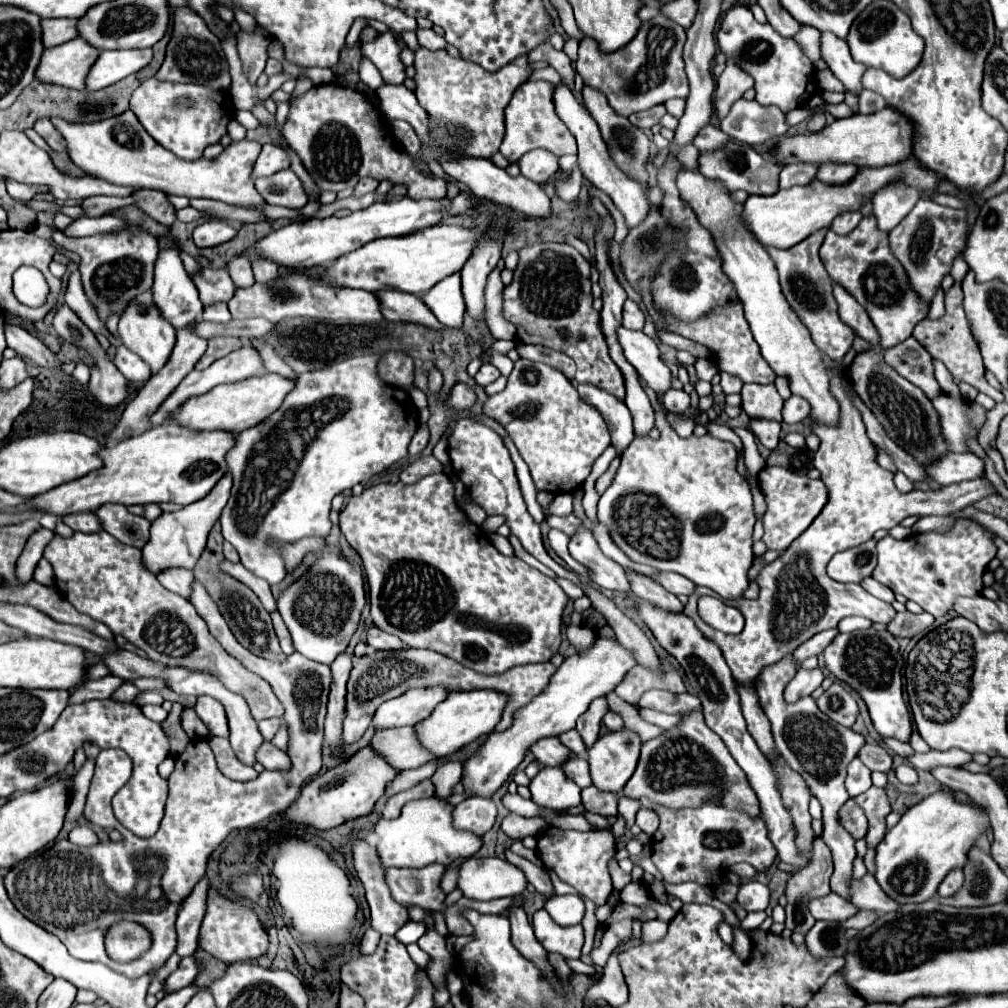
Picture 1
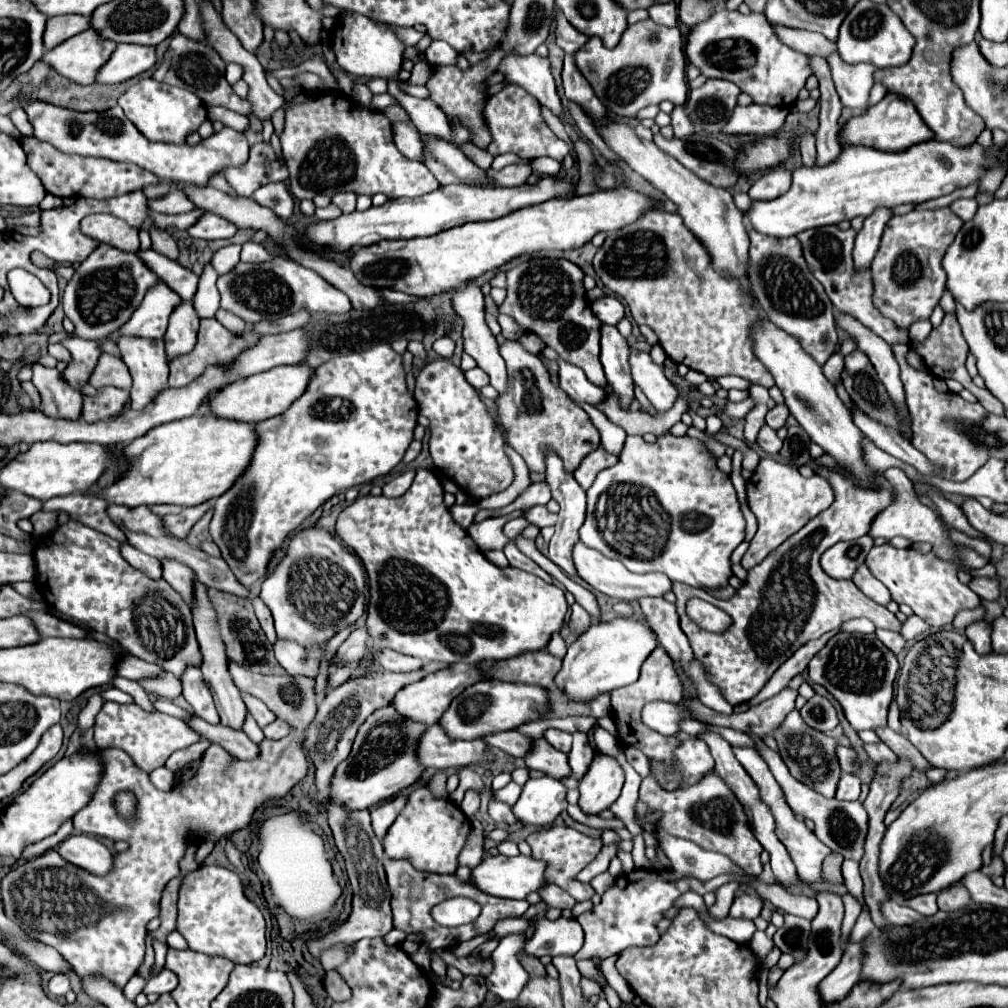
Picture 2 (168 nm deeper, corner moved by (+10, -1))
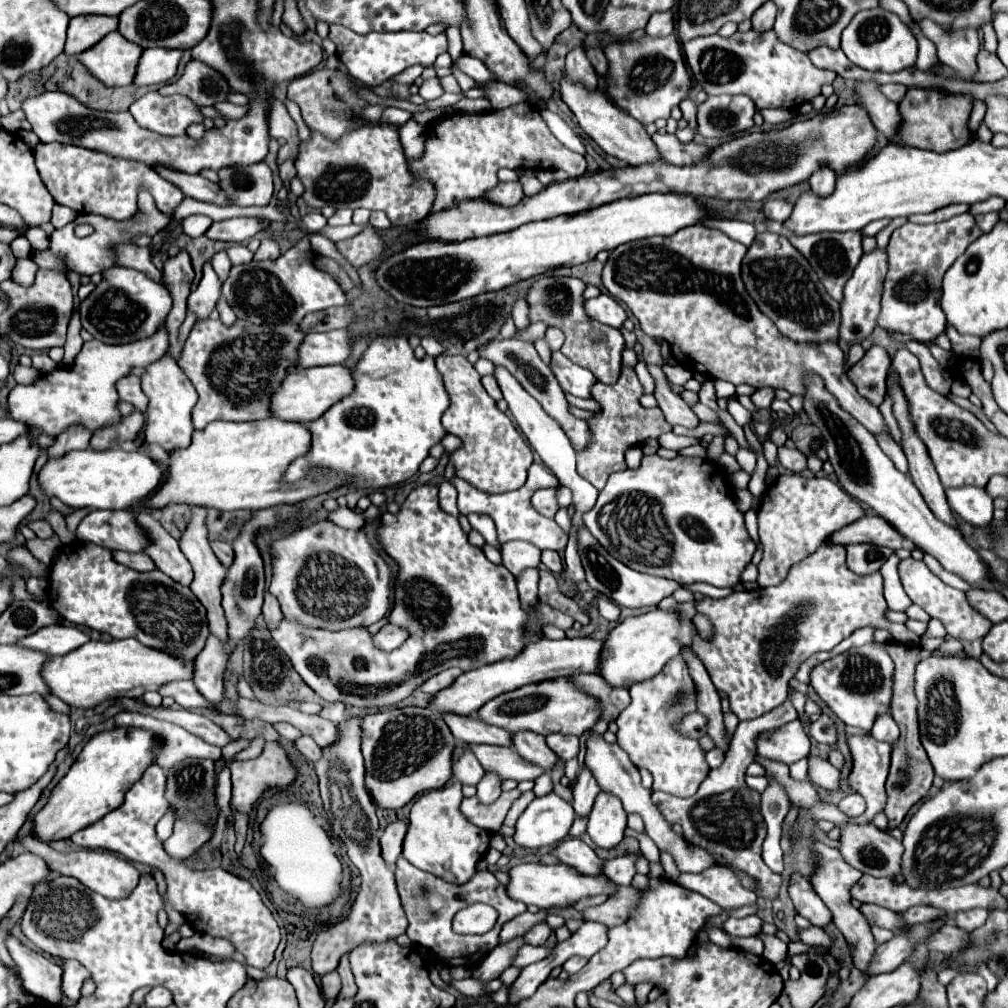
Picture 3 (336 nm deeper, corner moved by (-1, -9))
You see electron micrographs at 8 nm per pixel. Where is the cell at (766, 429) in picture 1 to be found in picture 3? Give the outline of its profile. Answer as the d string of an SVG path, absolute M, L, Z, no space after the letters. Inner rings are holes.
M778 447L778 461L792 473L800 473L806 469L806 457L800 455L798 449L792 449L792 447Z

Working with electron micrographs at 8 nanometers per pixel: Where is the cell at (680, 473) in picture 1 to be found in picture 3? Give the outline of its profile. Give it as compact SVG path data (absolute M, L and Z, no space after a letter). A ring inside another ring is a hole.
M642 457L640 467L610 475L596 505L584 515L584 525L610 555L634 571L674 581L682 575L684 585L702 581L734 587L756 543L744 527L728 473L720 469L718 463L698 457Z

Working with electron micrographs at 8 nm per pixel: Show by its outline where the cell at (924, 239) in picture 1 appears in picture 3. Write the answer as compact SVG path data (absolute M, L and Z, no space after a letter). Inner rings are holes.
M962 213L948 221L932 225L906 223L900 229L896 229L886 247L890 267L884 281L878 325L892 333L910 335L914 341L934 341L946 329L946 315L940 307L942 277L946 269L980 235L982 231L978 229L970 213Z

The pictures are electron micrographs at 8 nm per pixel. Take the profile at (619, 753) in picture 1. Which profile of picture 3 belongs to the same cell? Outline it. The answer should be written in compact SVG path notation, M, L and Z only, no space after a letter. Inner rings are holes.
M600 791L588 815L586 833L590 835L594 845L612 849L622 841L624 829L626 829L626 811L620 799L616 799L616 795L608 791Z

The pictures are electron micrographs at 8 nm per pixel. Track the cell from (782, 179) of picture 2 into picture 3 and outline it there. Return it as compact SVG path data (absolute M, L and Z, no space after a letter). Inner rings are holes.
M766 199L762 205L762 213L768 219L776 219L782 223L792 213L792 207L794 207L794 203L786 201L786 199Z

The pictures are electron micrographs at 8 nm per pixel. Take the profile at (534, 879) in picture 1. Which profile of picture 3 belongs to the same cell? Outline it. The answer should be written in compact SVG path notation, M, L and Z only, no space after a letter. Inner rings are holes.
M618 887L616 895L612 895L606 903L598 905L598 907L586 907L582 911L582 915L590 921L598 921L606 927L614 927L624 923L624 919L628 919L628 911L632 907L632 903L636 903L640 899L640 889L636 887Z

